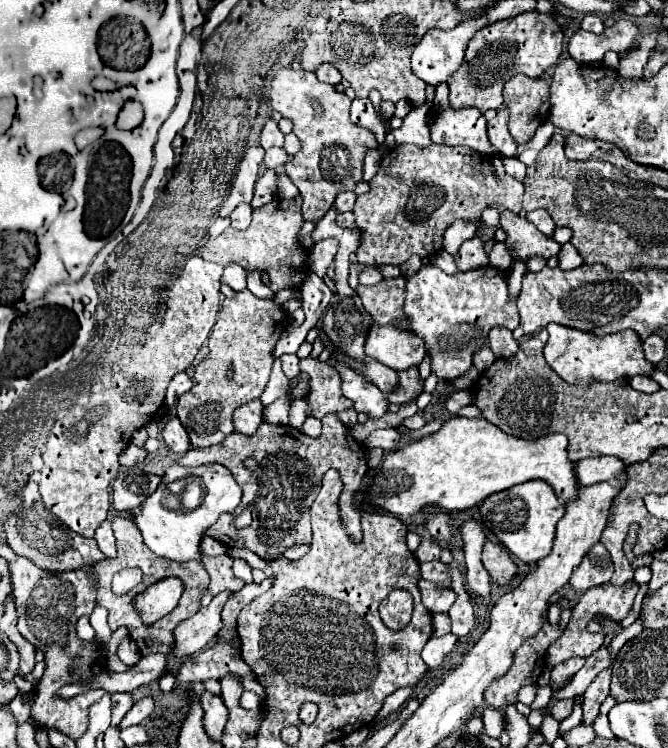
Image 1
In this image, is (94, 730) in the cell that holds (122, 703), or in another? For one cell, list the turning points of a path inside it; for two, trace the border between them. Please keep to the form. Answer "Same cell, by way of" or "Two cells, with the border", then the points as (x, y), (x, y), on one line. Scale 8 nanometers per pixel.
Two cells, with the border (111, 726), (112, 693)

